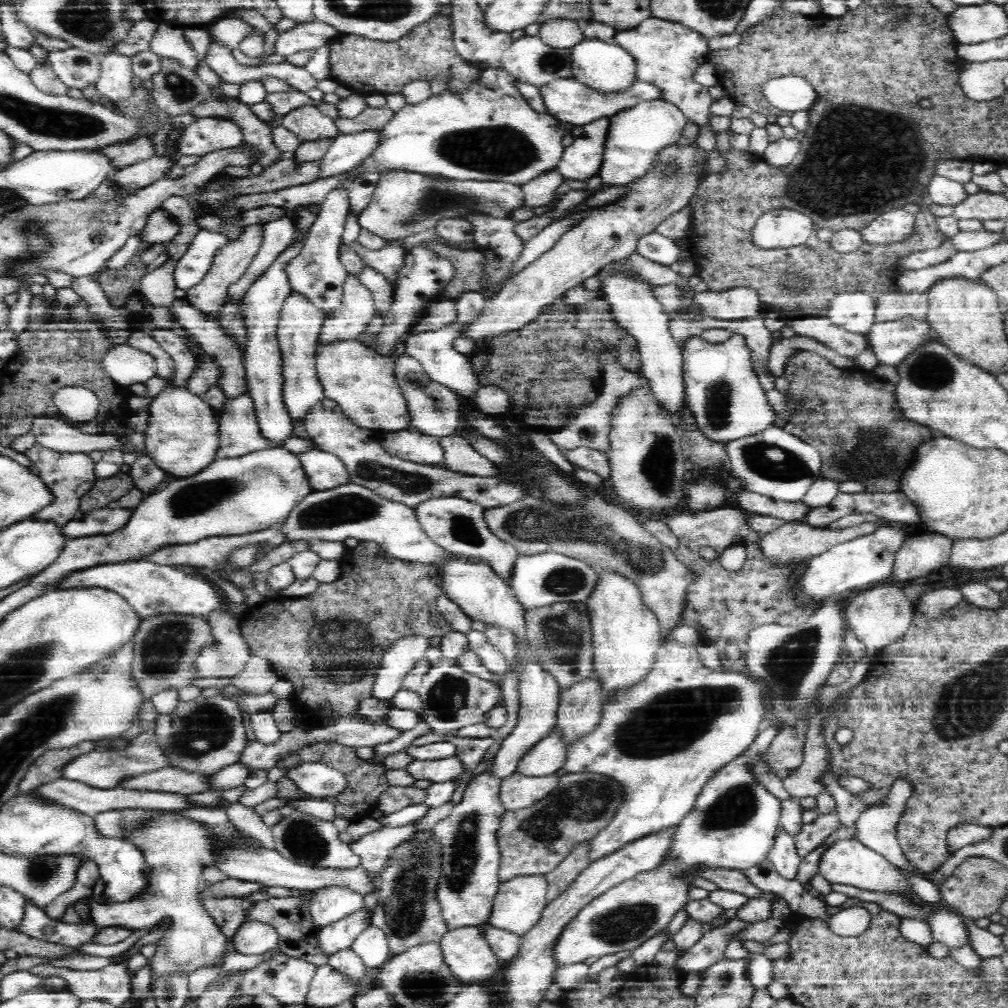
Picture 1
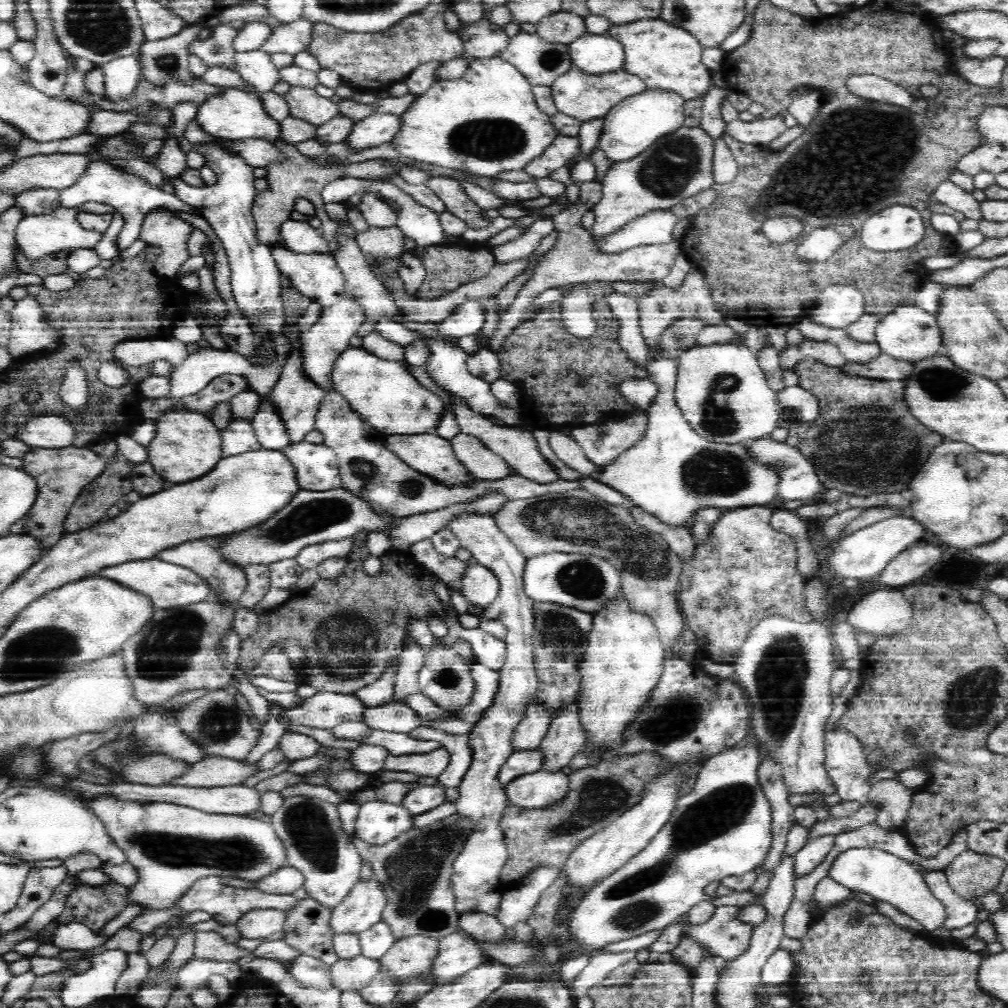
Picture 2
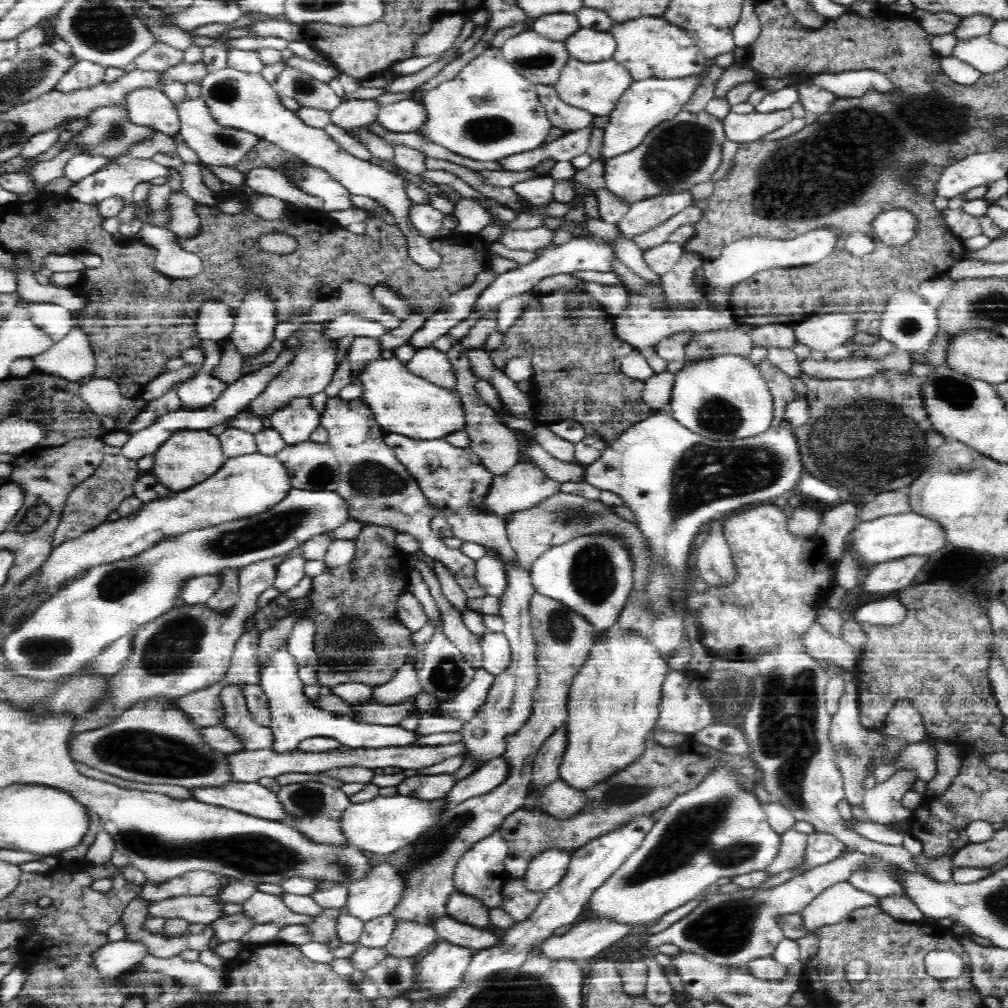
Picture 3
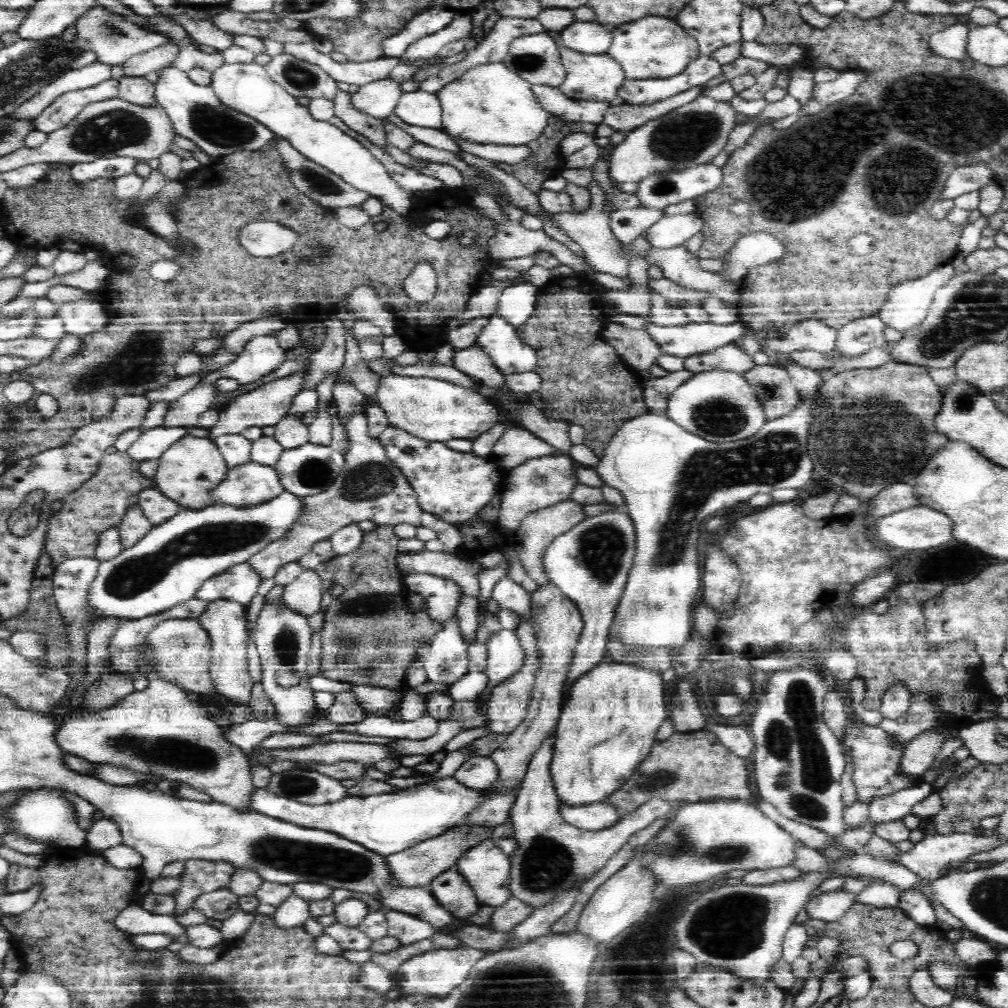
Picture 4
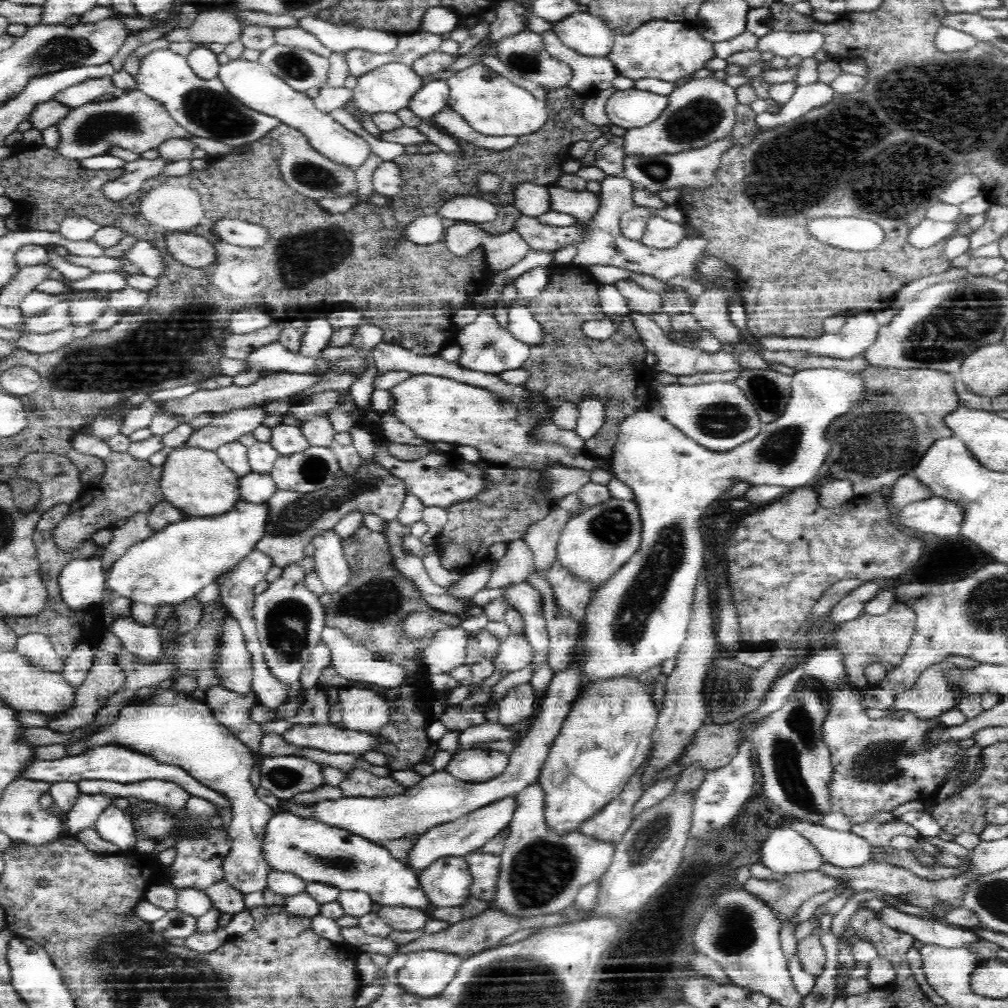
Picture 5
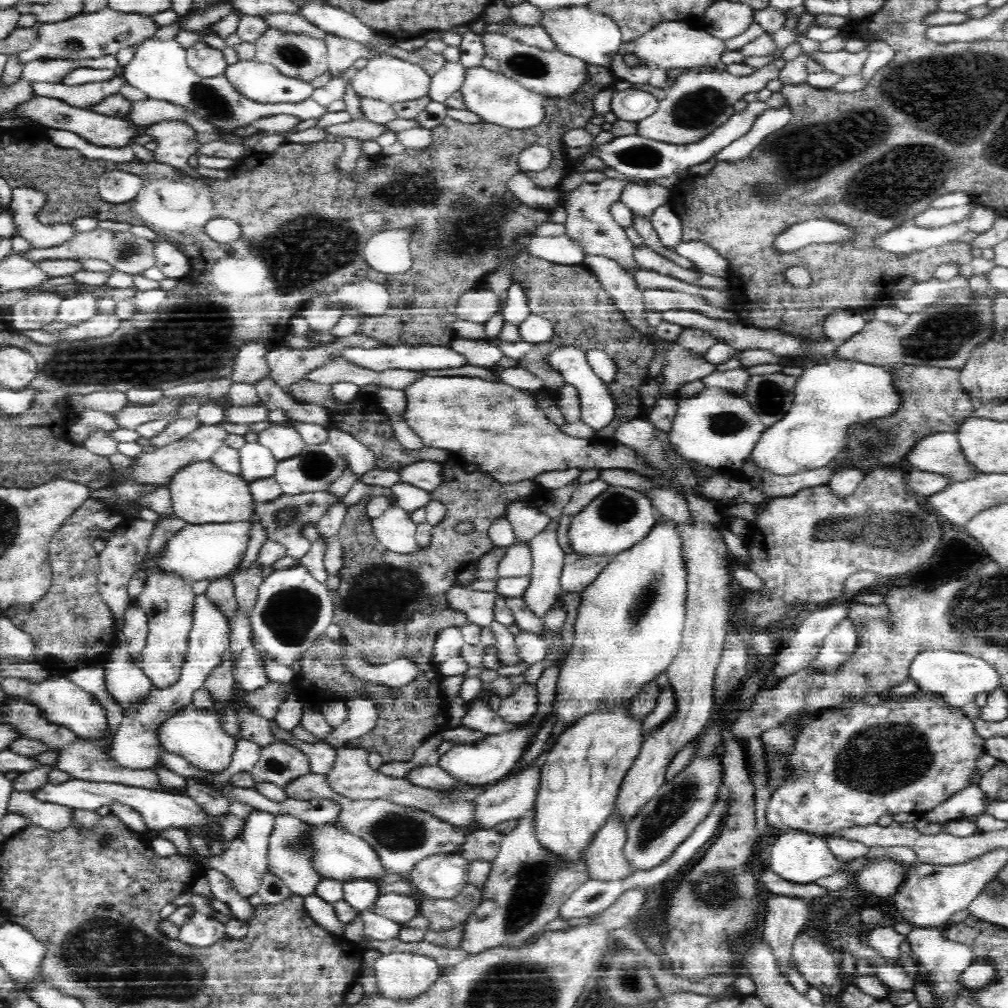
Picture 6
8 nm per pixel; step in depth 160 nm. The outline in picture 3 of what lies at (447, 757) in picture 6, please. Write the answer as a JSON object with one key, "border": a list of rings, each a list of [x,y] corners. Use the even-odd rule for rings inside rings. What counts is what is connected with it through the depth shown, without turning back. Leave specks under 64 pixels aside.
{"border":[[[502,757],[480,763],[465,778],[458,780],[447,794],[449,802],[460,803],[474,796],[494,790],[506,776],[506,763]]]}

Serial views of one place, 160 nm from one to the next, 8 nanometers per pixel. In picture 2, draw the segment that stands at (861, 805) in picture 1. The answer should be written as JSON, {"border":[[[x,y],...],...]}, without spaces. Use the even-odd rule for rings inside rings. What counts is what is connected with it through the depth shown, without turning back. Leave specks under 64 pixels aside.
{"border":[[[898,777],[882,778],[872,785],[863,801],[879,800],[883,809],[876,817],[876,825],[886,832],[903,832],[911,800],[915,791],[911,790]]]}

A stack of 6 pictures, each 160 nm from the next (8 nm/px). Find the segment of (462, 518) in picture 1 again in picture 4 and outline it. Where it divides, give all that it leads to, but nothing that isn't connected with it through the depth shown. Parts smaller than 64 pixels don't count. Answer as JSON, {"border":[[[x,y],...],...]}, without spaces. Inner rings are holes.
{"border":[[[524,623],[515,630],[518,635],[524,650],[526,651],[526,662],[524,668],[514,676],[507,678],[502,684],[493,688],[492,694],[484,707],[481,707],[482,712],[486,712],[488,717],[487,726],[491,732],[495,733],[511,733],[517,726],[520,726],[528,718],[529,704],[533,697],[535,678],[536,678],[536,661],[534,661],[534,647],[532,647],[532,633],[530,627]],[[492,841],[467,850],[456,865],[475,890],[474,896],[480,904],[500,907],[508,902],[510,857]]]}

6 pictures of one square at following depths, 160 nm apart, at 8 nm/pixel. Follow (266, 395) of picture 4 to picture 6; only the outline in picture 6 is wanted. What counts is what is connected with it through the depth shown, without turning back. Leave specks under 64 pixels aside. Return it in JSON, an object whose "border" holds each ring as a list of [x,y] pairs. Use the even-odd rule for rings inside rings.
{"border":[[[218,424],[200,426],[198,430],[190,432],[181,440],[170,442],[162,447],[154,448],[153,452],[140,452],[136,457],[130,457],[131,462],[128,467],[111,464],[111,468],[106,475],[97,475],[107,486],[126,486],[126,483],[134,483],[139,486],[149,488],[168,488],[169,484],[179,474],[180,470],[196,464],[196,462],[206,462],[216,453],[216,450],[223,446],[224,438],[227,436],[224,429]]]}

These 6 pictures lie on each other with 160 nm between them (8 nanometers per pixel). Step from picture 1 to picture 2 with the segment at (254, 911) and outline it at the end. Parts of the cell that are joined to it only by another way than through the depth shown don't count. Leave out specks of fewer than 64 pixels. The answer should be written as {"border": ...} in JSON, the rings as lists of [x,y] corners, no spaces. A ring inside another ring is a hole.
{"border":[[[310,896],[302,899],[301,902],[302,904],[298,908],[288,912],[288,920],[283,928],[288,933],[285,942],[300,949],[302,955],[309,955],[324,961],[326,964],[333,965],[336,961],[341,960],[334,951],[333,939],[336,931],[330,925],[334,907],[324,906]]]}

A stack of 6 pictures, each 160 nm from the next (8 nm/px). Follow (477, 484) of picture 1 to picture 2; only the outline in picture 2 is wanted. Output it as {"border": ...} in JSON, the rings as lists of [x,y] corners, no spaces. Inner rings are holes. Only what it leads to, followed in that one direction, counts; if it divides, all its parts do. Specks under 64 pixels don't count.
{"border":[[[336,390],[325,393],[315,422],[316,429],[324,435],[323,444],[332,448],[336,454],[342,481],[341,488],[364,500],[378,517],[398,520],[414,515],[424,515],[447,508],[456,502],[474,499],[488,490],[502,491],[514,500],[532,499],[550,492],[583,490],[579,481],[558,479],[548,484],[542,484],[517,474],[495,481],[480,481],[475,484],[474,488],[439,486],[424,474],[414,471],[388,448],[386,449],[383,437],[380,437],[380,434],[363,416],[354,412],[349,400]]]}

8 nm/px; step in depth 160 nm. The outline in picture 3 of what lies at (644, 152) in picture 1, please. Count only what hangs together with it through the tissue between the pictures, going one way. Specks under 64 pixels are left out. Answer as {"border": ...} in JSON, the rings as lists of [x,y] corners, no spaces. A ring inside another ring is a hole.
{"border":[[[705,59],[698,72],[679,78],[644,78],[633,81],[609,114],[610,122],[603,128],[605,135],[600,150],[600,158],[606,162],[622,152],[628,152],[640,144],[640,140],[662,120],[676,116],[680,109],[688,105],[694,92],[706,82],[706,78],[714,66],[713,61]]]}

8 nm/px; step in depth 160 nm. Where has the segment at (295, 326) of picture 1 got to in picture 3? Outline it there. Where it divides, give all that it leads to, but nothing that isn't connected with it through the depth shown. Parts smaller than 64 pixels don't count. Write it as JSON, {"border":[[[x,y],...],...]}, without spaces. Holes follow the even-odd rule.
{"border":[[[307,397],[296,399],[291,405],[275,412],[270,419],[271,428],[280,434],[286,445],[310,441],[320,426],[320,413],[312,407]]]}

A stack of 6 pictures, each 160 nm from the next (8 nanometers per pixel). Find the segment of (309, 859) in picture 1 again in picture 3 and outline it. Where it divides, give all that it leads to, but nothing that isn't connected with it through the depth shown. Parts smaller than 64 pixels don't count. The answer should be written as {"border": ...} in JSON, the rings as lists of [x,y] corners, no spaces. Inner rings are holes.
{"border":[[[296,780],[292,784],[280,786],[277,790],[277,797],[288,812],[305,823],[304,826],[299,827],[304,834],[320,842],[323,840],[334,844],[347,844],[346,839],[342,837],[338,823],[336,823],[338,816],[350,804],[349,796],[342,788],[326,784],[320,780]]]}

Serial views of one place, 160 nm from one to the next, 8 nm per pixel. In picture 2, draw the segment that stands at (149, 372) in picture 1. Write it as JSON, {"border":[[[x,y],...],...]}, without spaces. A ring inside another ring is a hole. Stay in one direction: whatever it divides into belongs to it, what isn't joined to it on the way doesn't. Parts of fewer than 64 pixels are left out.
{"border":[[[174,336],[124,340],[116,346],[114,354],[114,359],[126,366],[142,366],[157,360],[166,360],[174,367],[182,364],[190,355],[185,343]]]}

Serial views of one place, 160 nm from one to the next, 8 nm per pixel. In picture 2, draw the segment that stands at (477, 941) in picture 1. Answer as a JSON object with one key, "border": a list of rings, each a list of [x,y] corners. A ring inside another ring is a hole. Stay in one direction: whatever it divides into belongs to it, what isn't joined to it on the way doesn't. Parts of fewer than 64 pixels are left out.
{"border":[[[457,931],[440,939],[436,957],[430,962],[434,987],[448,986],[487,958],[470,936]]]}

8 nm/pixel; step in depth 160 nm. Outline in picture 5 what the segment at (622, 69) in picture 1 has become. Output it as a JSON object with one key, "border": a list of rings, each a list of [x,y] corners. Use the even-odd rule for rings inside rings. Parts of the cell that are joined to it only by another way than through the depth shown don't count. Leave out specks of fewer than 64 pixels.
{"border":[[[579,10],[554,21],[552,30],[568,48],[588,58],[608,57],[615,43],[612,26],[590,12]]]}

